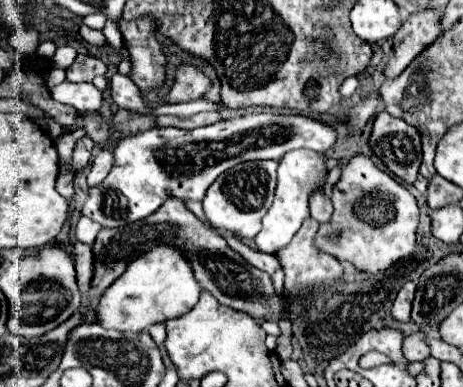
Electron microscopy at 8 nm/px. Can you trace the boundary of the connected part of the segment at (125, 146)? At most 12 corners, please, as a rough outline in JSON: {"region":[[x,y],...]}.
{"region":[[255,111],[125,137],[81,215],[121,227],[201,201],[245,161],[327,151],[319,119]]}

